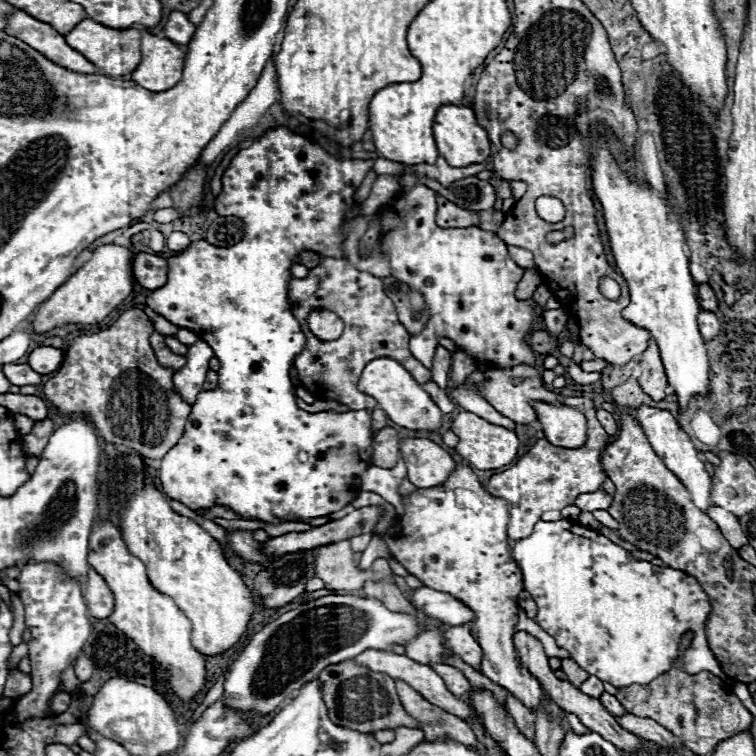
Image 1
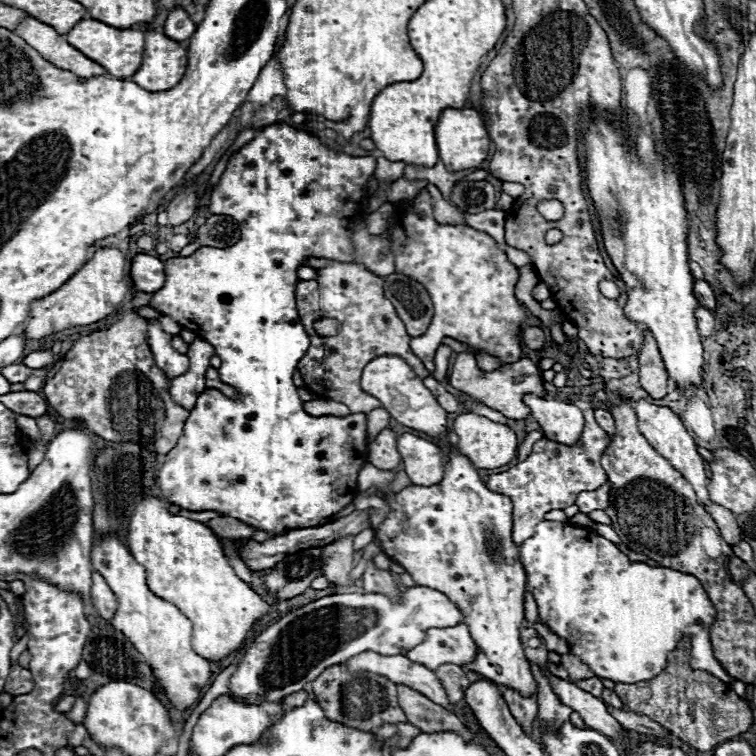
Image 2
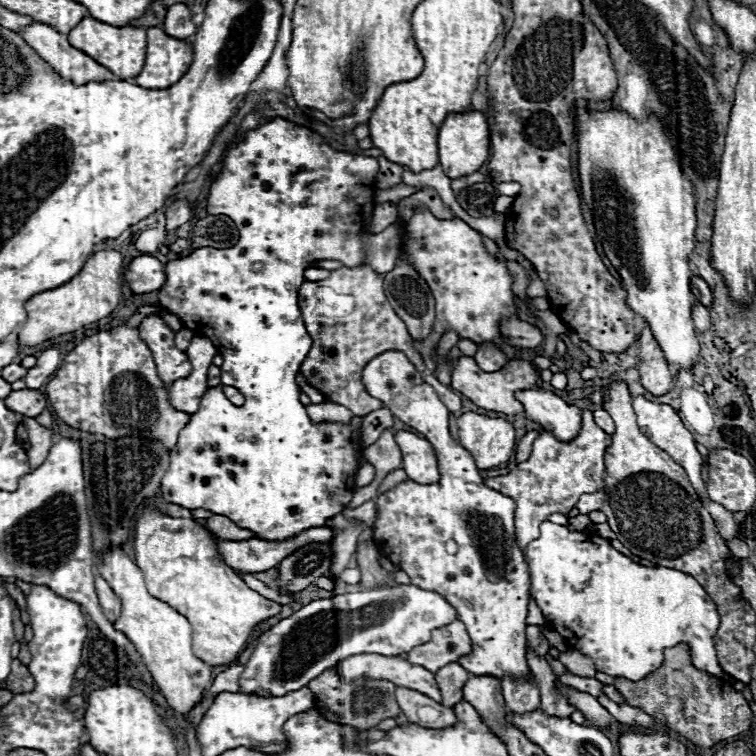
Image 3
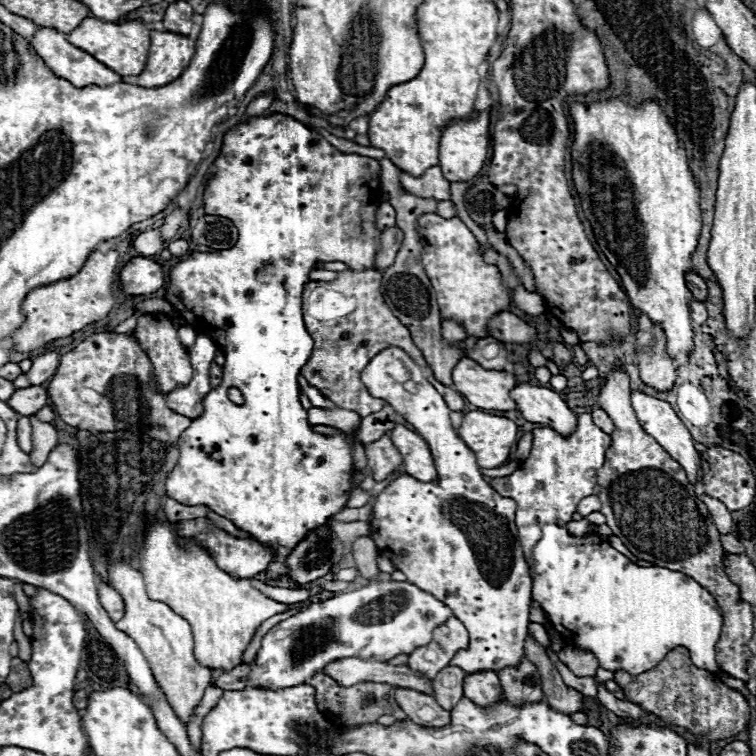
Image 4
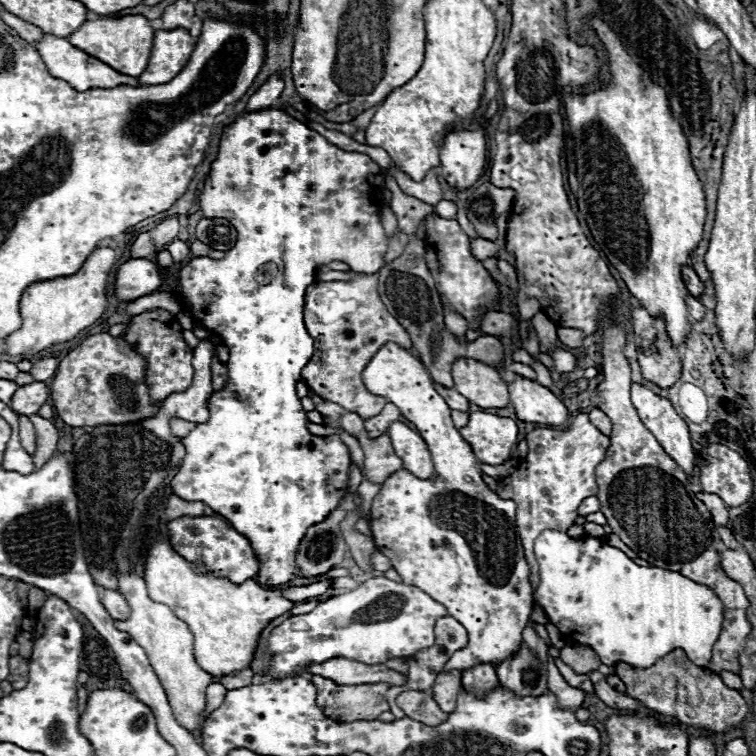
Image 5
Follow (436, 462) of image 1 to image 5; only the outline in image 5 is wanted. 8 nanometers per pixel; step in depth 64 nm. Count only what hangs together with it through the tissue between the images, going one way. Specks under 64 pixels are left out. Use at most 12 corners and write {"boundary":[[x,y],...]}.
{"boundary":[[392,422],[388,436],[406,470],[434,476],[428,446],[404,422]]}

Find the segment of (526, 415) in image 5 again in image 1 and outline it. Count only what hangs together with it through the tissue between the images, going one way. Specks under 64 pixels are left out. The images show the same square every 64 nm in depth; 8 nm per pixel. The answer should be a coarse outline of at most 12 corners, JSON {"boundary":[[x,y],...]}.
{"boundary":[[530,402],[546,440],[580,448],[586,418],[572,406]]}

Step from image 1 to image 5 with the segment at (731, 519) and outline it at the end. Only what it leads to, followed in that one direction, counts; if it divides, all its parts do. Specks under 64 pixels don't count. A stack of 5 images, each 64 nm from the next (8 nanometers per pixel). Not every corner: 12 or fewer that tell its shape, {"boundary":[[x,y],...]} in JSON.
{"boundary":[[696,492],[716,524],[728,524],[726,504],[716,494]]}

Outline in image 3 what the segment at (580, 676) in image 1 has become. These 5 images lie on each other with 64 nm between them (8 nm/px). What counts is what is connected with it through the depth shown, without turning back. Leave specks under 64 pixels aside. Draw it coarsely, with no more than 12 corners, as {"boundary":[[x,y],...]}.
{"boundary":[[578,650],[560,652],[558,660],[576,676],[592,678],[594,662]]}

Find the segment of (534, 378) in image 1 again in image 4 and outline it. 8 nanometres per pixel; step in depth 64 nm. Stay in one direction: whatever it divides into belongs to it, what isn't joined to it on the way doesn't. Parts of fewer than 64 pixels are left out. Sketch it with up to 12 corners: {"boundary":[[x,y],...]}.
{"boundary":[[462,358],[454,388],[482,410],[514,410],[510,372]]}

